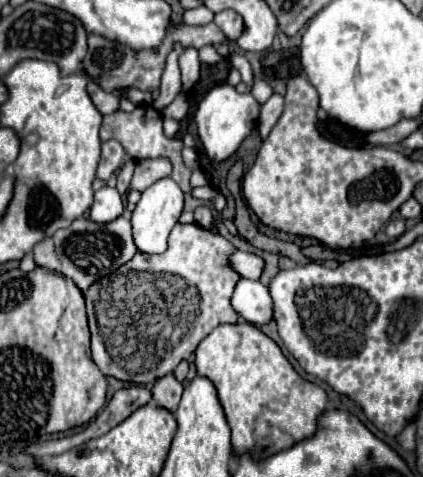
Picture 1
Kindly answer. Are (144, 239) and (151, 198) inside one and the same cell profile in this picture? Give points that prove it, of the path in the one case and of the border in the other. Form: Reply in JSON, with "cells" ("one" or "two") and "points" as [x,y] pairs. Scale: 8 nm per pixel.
{"cells":"one","points":[[148,219]]}

